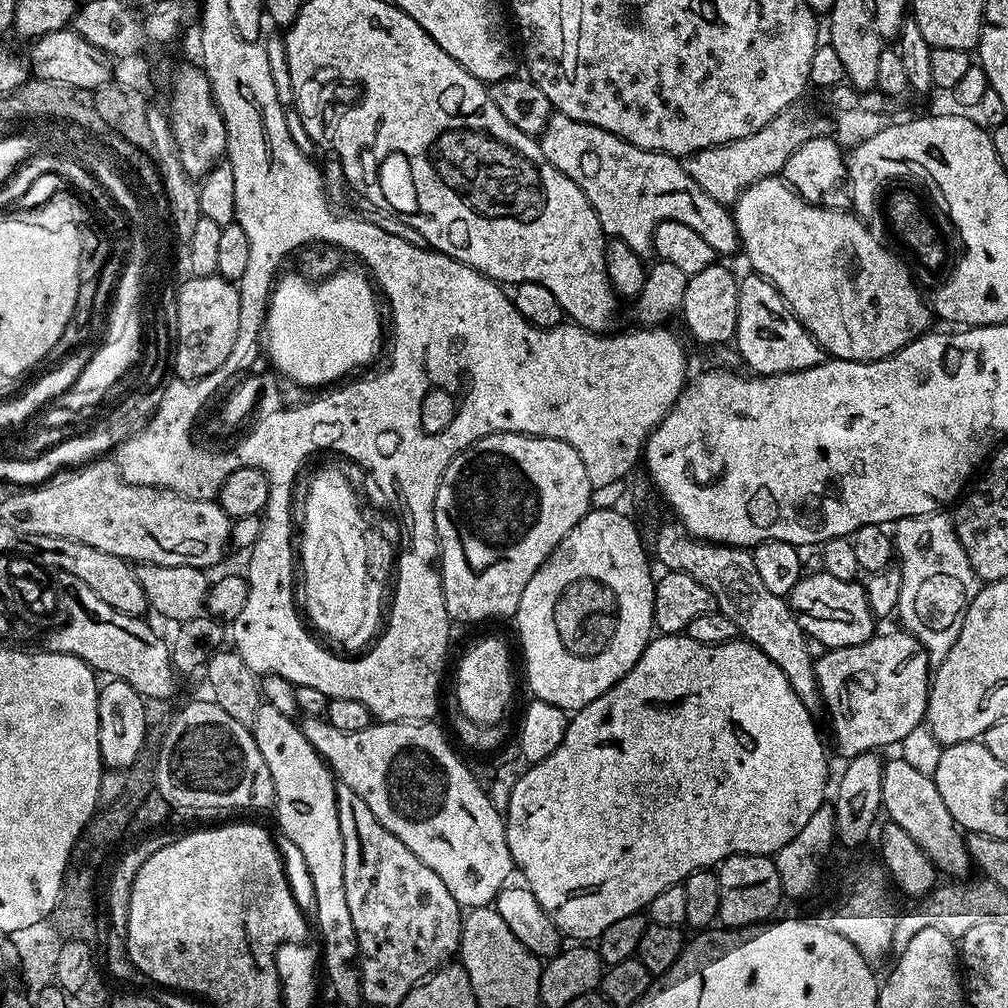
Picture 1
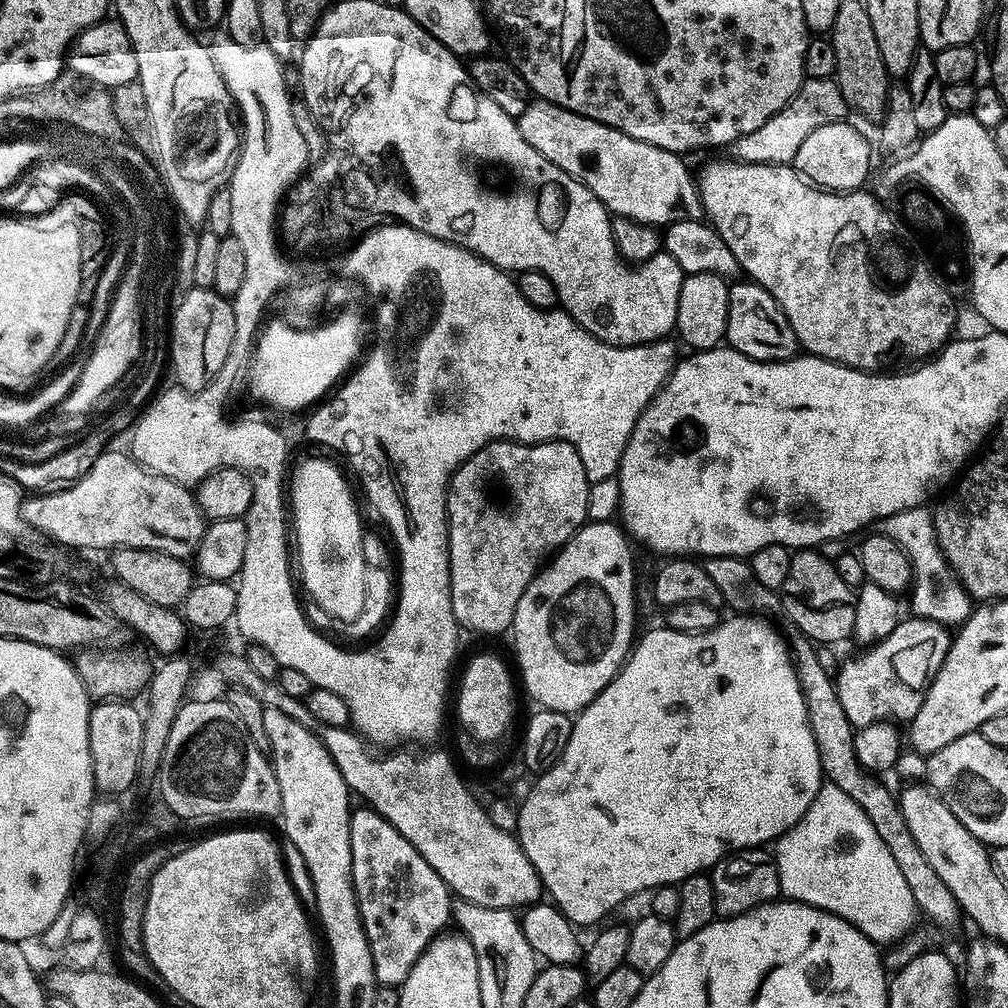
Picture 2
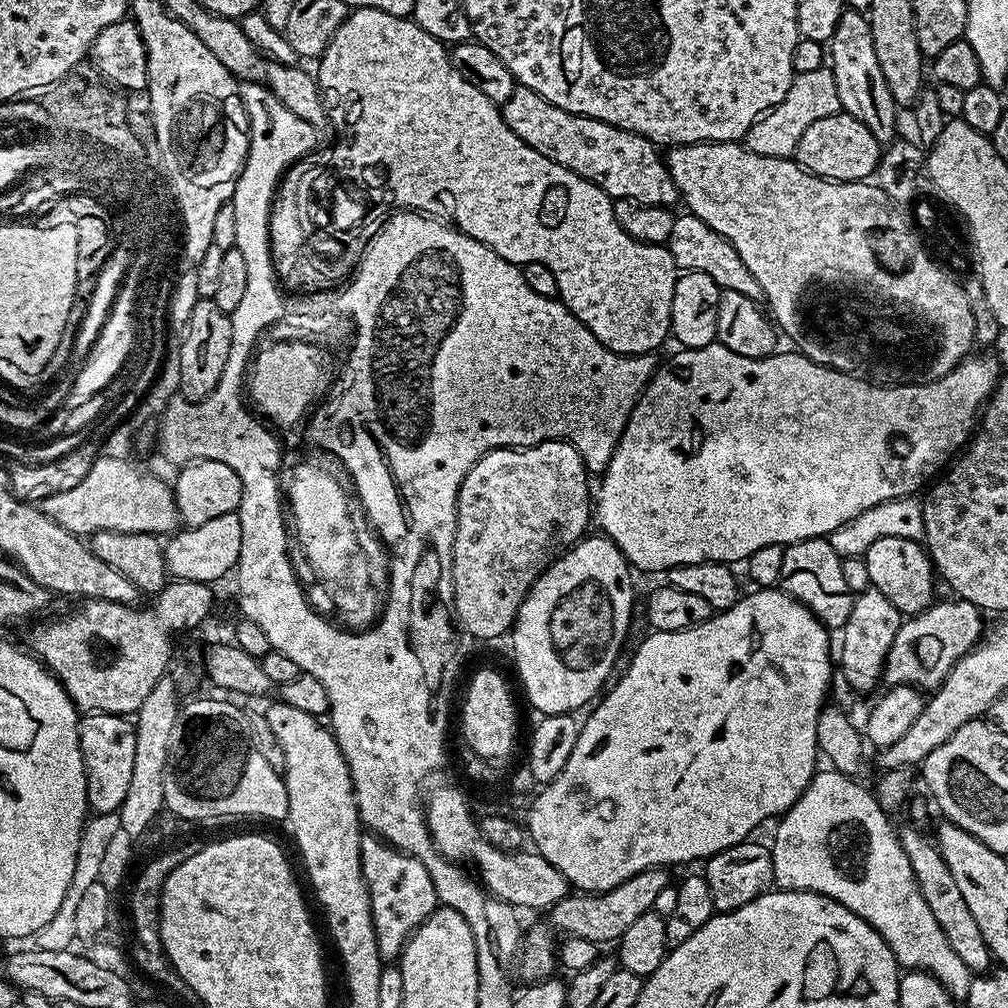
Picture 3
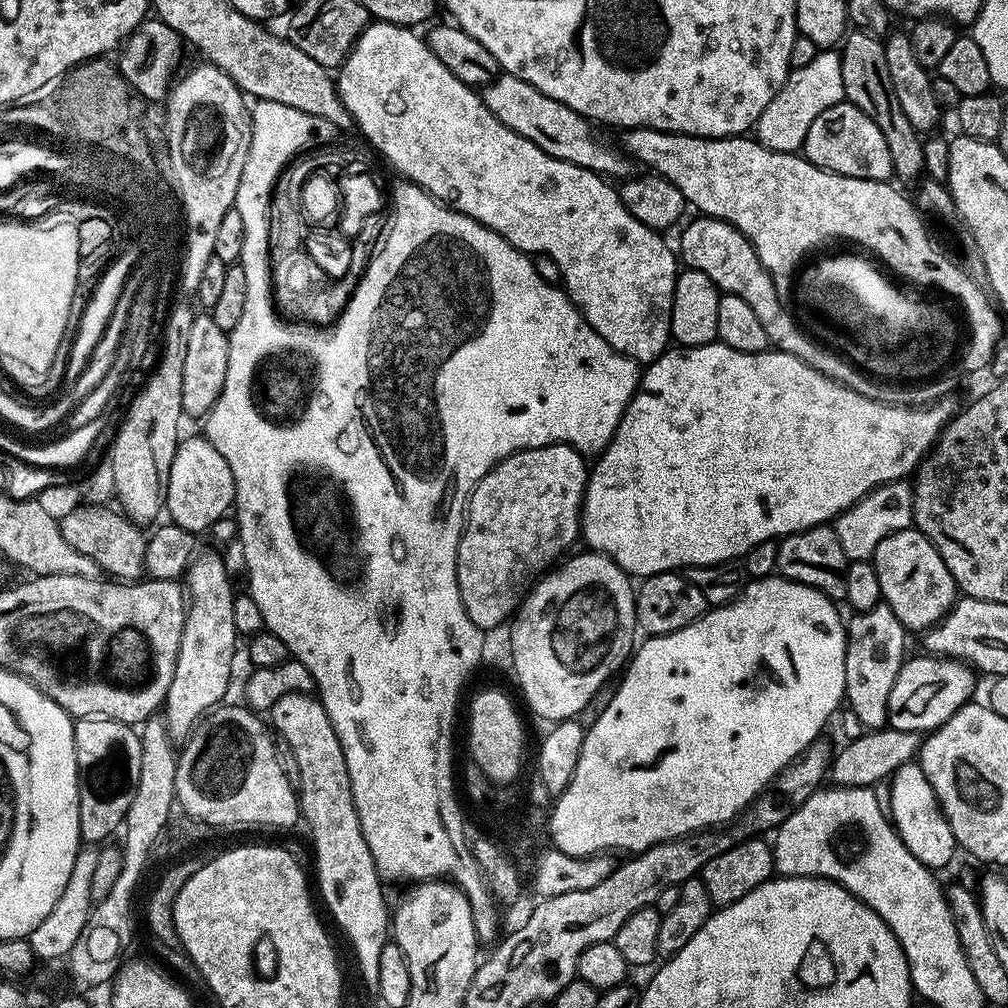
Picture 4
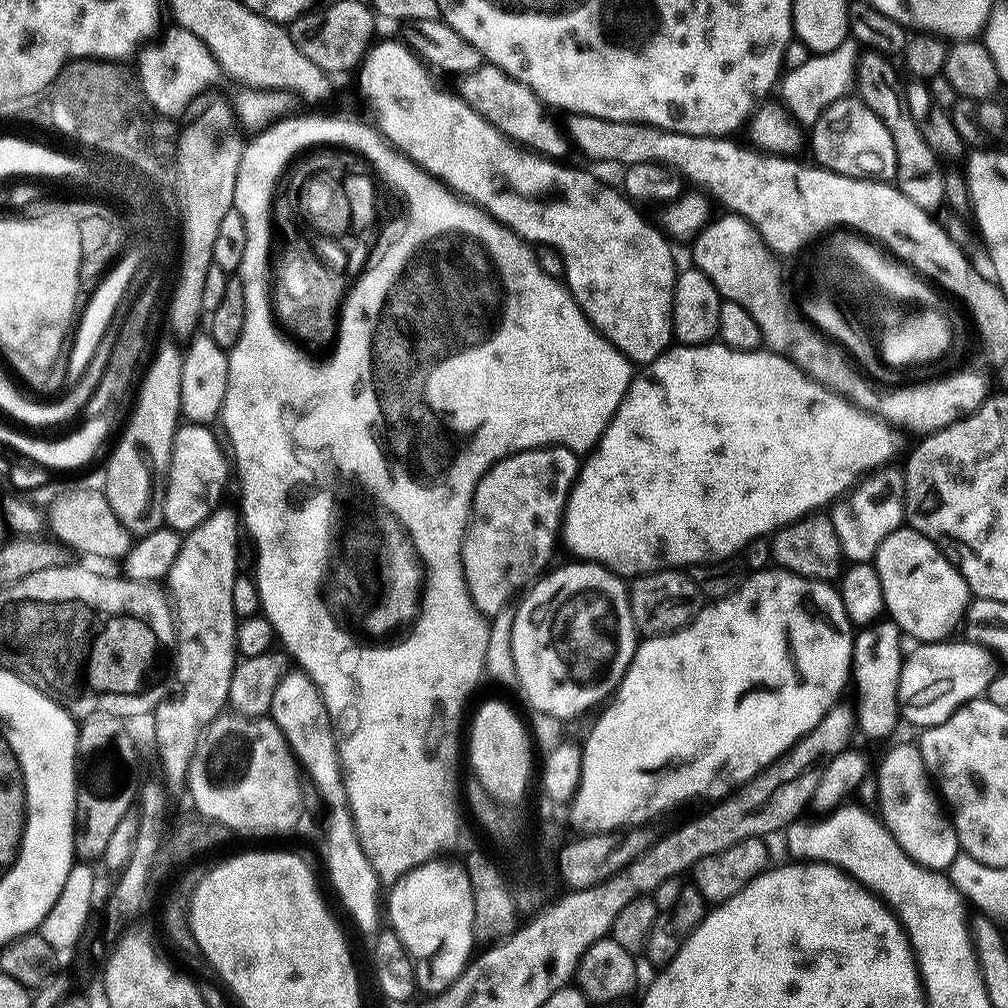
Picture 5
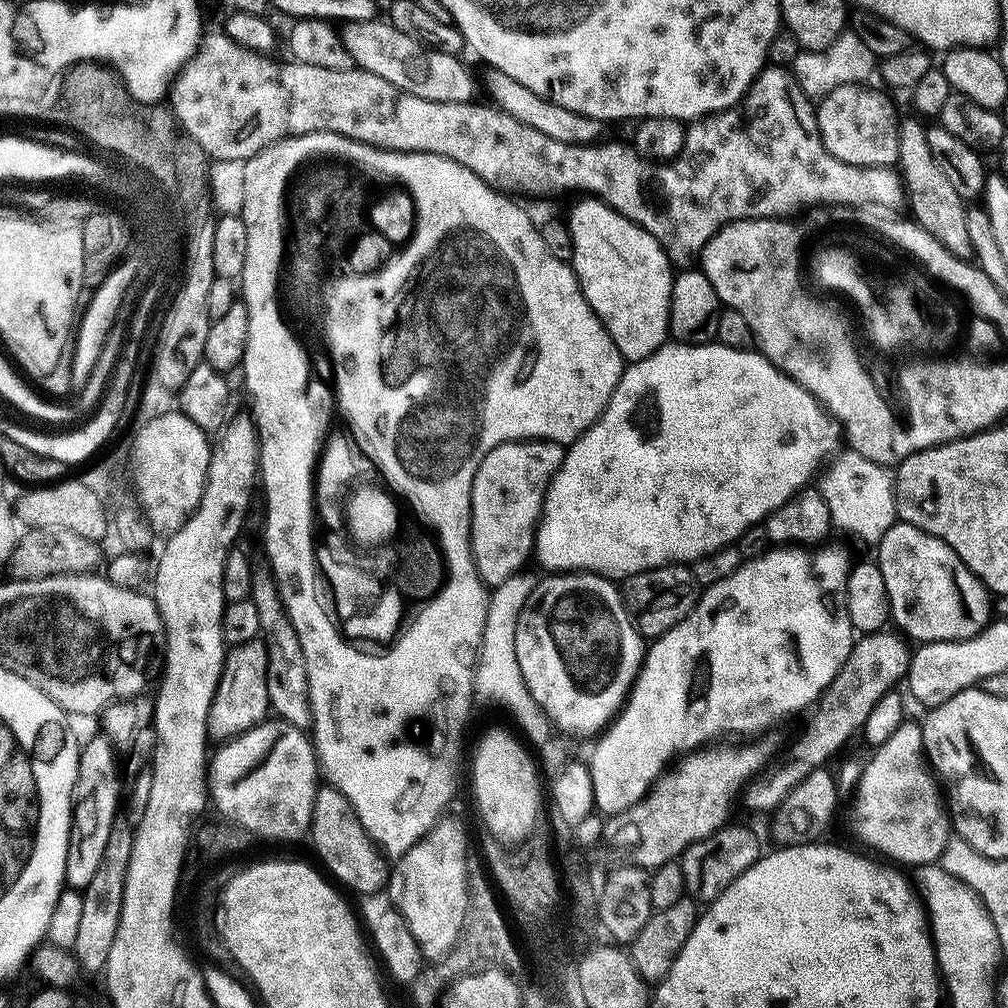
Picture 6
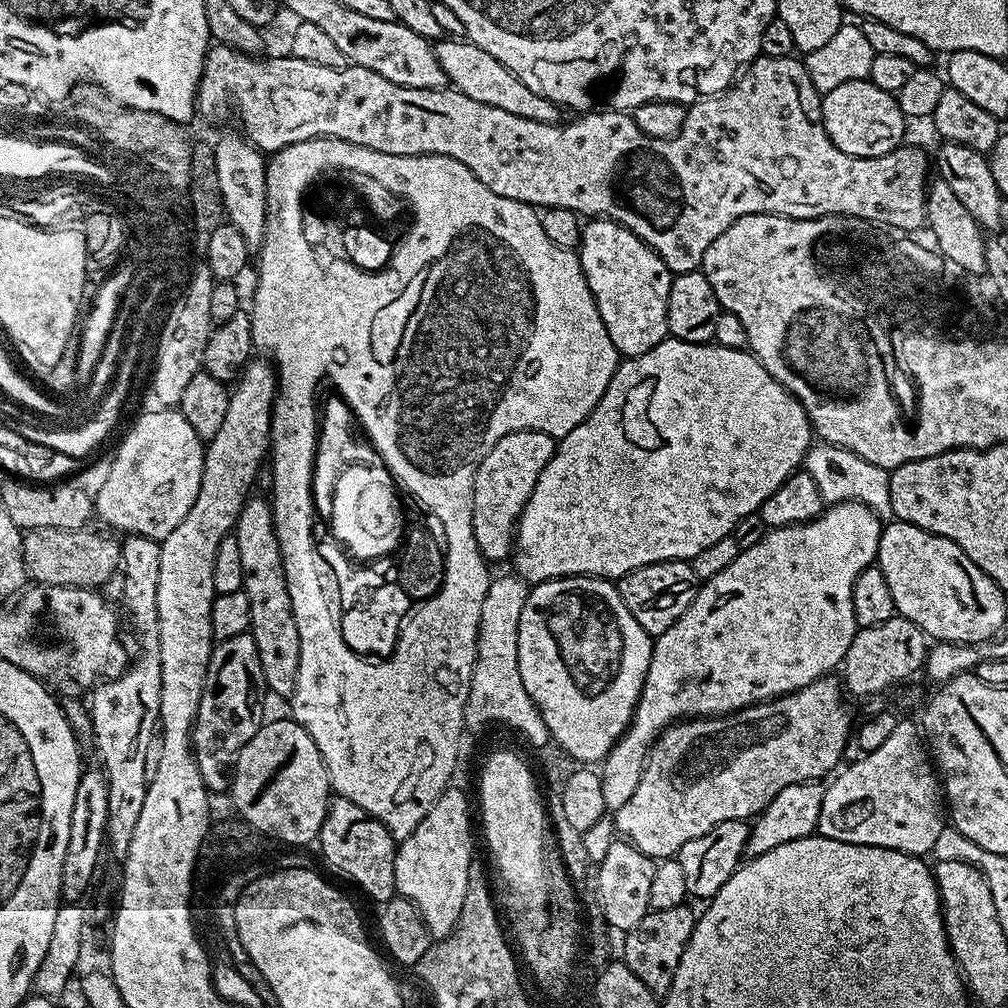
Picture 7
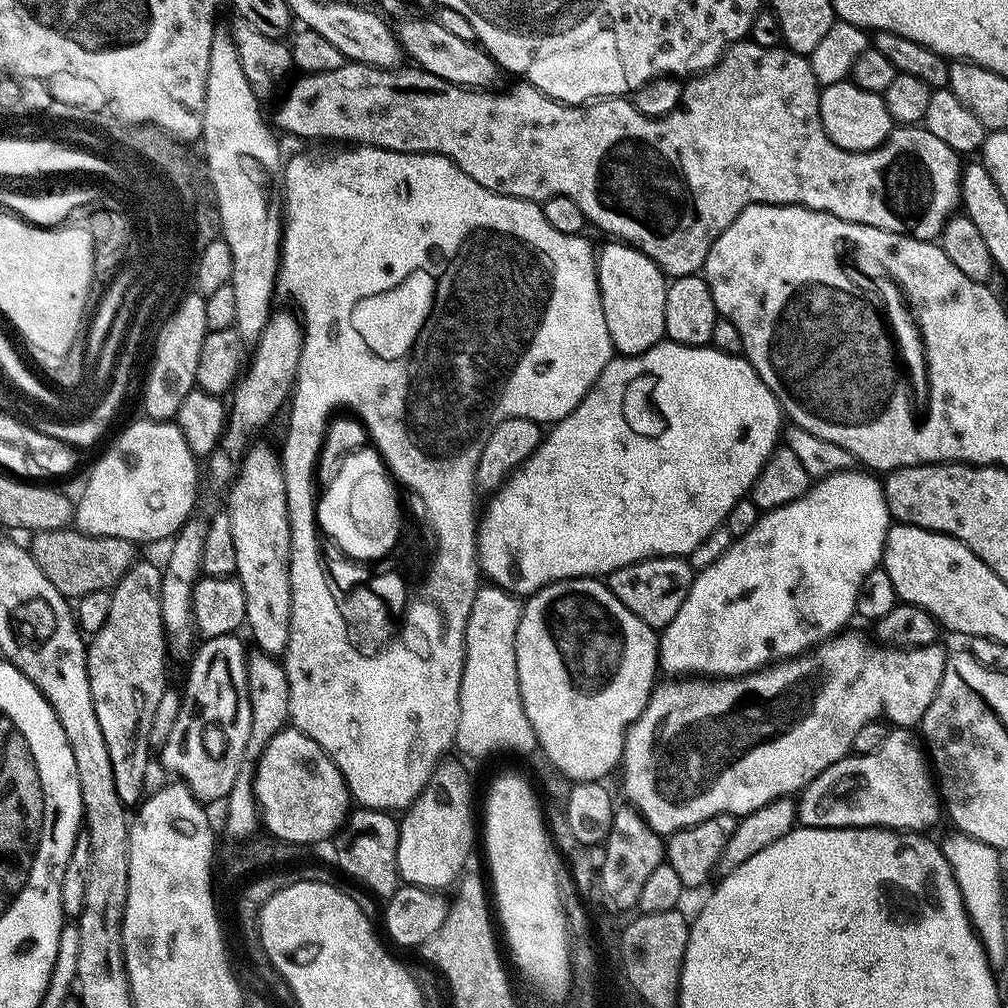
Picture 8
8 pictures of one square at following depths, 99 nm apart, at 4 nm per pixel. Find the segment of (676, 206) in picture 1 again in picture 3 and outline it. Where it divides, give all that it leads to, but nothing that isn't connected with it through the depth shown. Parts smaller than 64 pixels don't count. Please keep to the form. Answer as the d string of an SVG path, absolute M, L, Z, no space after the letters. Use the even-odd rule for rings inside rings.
M523 86L513 90L510 98L502 105L502 111L506 126L510 126L510 130L514 130L514 134L518 134L522 142L526 142L526 146L538 150L538 154L550 158L550 162L558 162L558 166L594 182L594 186L611 196L613 201L630 199L633 204L671 209L675 200L677 203L681 199L679 190L674 186L674 178L670 178L670 170L661 149L645 136L627 132L618 126L610 126L589 116L579 116L562 110L546 102L546 98L542 98L534 90Z

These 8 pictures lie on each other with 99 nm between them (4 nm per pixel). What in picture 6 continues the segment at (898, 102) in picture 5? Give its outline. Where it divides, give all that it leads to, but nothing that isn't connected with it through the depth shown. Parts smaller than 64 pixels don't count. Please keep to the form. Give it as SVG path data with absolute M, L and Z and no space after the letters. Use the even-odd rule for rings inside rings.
M919 119L899 121L898 134L898 171L906 193L906 204L912 207L911 219L929 232L950 254L971 257L972 246L969 231L966 230L966 200L954 190L954 185L942 174L942 166L934 162L934 154L930 154L930 142L926 142L926 127Z

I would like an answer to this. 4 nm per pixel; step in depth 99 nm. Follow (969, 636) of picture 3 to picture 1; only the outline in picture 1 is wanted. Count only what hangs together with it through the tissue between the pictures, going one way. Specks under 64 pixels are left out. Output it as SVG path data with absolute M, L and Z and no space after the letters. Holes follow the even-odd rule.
M906 630L877 633L858 646L840 647L815 659L815 674L819 682L821 701L831 712L835 753L852 759L862 752L881 750L890 744L903 743L905 736L921 727L928 705L930 687L930 657L916 638Z

